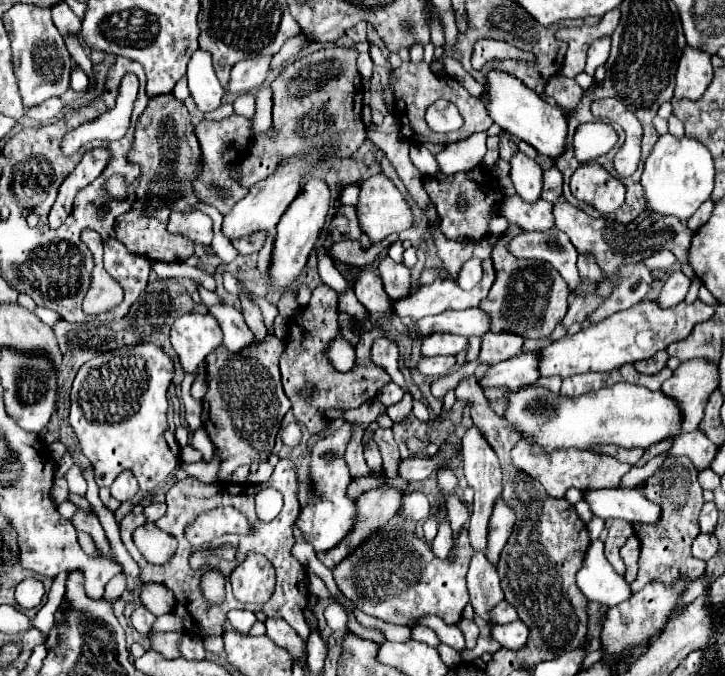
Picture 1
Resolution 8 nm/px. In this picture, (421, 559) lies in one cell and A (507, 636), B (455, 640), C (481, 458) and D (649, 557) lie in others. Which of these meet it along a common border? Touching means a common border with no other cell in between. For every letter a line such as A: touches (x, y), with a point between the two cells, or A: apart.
A: apart
B: touches (436, 616)
C: touches (469, 541)
D: apart

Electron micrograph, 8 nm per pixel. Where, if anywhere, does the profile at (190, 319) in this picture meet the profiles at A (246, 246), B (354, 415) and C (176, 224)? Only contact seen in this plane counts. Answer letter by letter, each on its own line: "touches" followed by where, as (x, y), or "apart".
A: apart
B: apart
C: apart

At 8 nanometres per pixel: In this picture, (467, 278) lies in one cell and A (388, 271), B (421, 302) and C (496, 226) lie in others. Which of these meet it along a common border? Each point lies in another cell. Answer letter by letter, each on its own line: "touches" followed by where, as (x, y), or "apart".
A: apart
B: touches (477, 284)
C: apart

